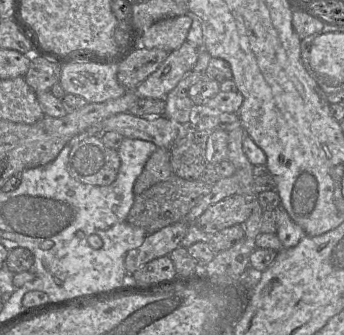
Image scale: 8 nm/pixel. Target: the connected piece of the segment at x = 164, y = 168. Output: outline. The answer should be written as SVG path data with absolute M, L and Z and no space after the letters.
M157 148L148 158L142 173L137 178L133 192L139 195L153 185L167 180L172 174L169 148Z

